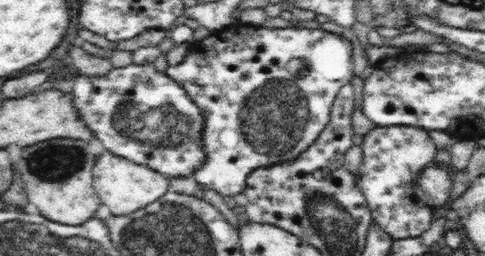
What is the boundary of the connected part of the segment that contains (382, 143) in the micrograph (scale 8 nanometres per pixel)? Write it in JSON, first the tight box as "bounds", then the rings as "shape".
{"bounds":[355,126,437,239],"shape":[[[376,126],[364,135],[360,145],[364,156],[362,167],[355,174],[356,185],[365,195],[373,221],[392,239],[420,237],[434,221],[434,209],[414,199],[412,182],[424,167],[435,161],[437,148],[428,131],[420,127]]]}

